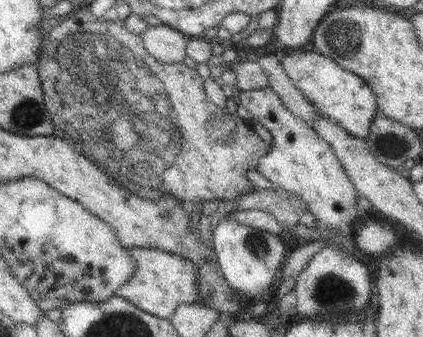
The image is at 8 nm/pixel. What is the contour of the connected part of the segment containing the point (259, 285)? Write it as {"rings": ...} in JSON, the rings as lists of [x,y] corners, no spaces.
{"rings":[[[233,213],[226,214],[226,217],[221,219],[216,225],[216,229],[213,230],[213,243],[213,249],[217,253],[217,262],[226,281],[236,292],[248,297],[252,303],[262,300],[264,297],[271,297],[280,281],[282,281],[283,275],[287,272],[282,237],[274,235],[274,239],[267,239],[267,236],[256,232],[255,229],[243,223],[238,223]]]}

